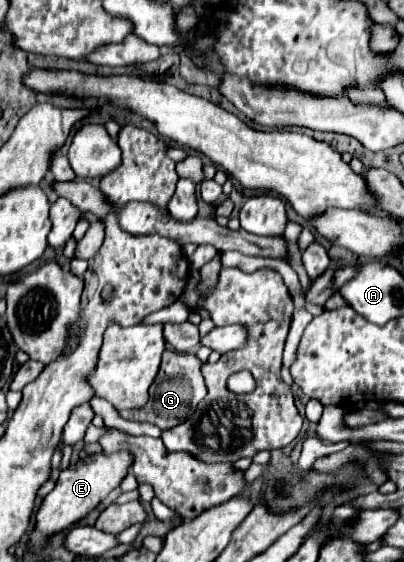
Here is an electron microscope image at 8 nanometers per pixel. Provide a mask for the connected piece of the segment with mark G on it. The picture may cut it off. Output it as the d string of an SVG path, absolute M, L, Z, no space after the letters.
M170 347L164 351L162 357L162 365L160 365L160 373L156 377L156 381L150 387L150 401L140 407L140 409L132 409L132 411L120 411L120 415L128 421L148 421L152 425L158 425L160 429L172 429L180 423L184 423L192 413L194 413L194 405L192 405L192 397L194 391L198 393L198 401L204 399L204 395L208 393L206 385L204 385L204 377L200 373L202 369L202 361L196 355L190 353L176 353Z

